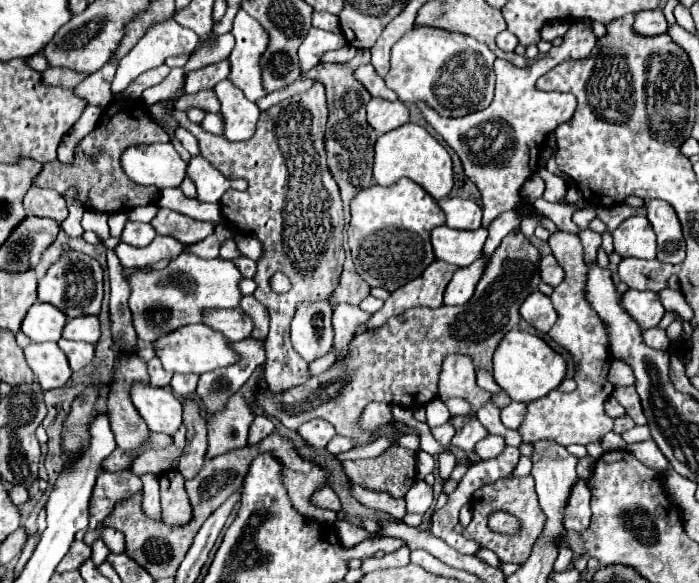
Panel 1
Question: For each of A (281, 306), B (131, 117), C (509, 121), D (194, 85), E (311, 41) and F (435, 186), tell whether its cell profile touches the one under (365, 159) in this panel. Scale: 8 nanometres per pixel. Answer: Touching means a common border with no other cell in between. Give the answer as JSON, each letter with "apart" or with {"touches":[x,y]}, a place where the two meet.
{"A":{"touches":[324,131]},"B":"apart","C":"apart","D":"apart","E":{"touches":[310,69]},"F":{"touches":[373,159]}}

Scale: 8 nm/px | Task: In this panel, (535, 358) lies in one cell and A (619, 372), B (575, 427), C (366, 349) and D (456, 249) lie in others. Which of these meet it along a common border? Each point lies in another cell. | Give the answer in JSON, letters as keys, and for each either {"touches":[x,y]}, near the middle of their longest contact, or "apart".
{"A":"apart","B":{"touches":[541,397]},"C":{"touches":[497,347]},"D":"apart"}

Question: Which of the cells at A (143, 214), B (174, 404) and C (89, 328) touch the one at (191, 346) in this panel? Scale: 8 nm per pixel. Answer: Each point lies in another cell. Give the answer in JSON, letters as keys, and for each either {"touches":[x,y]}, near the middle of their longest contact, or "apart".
{"A":"apart","B":"apart","C":"apart"}

